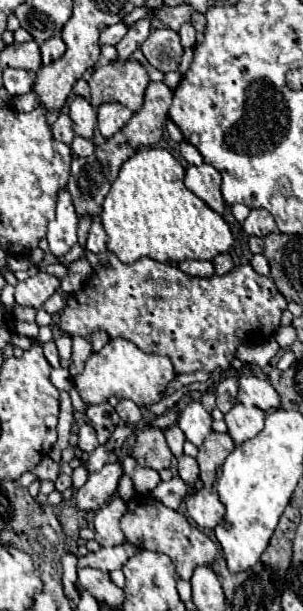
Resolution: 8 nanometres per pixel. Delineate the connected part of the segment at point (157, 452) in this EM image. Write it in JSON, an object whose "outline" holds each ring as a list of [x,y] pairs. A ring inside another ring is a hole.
{"outline":[[[147,425],[135,441],[135,447],[131,449],[131,457],[141,465],[155,471],[161,471],[171,465],[173,453],[167,447],[163,429],[155,425]]]}

